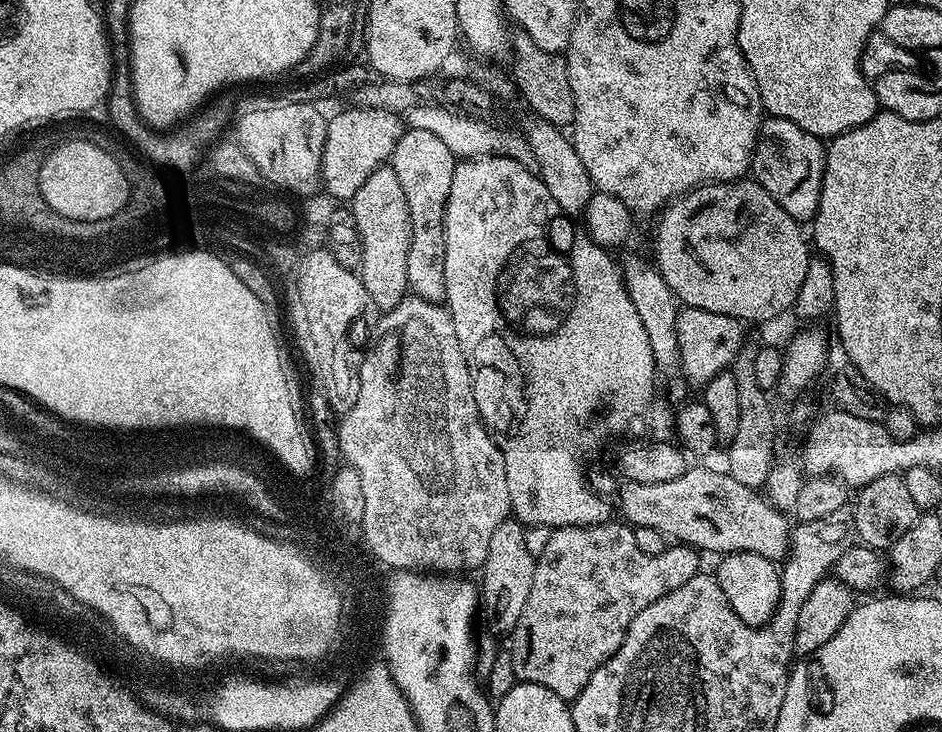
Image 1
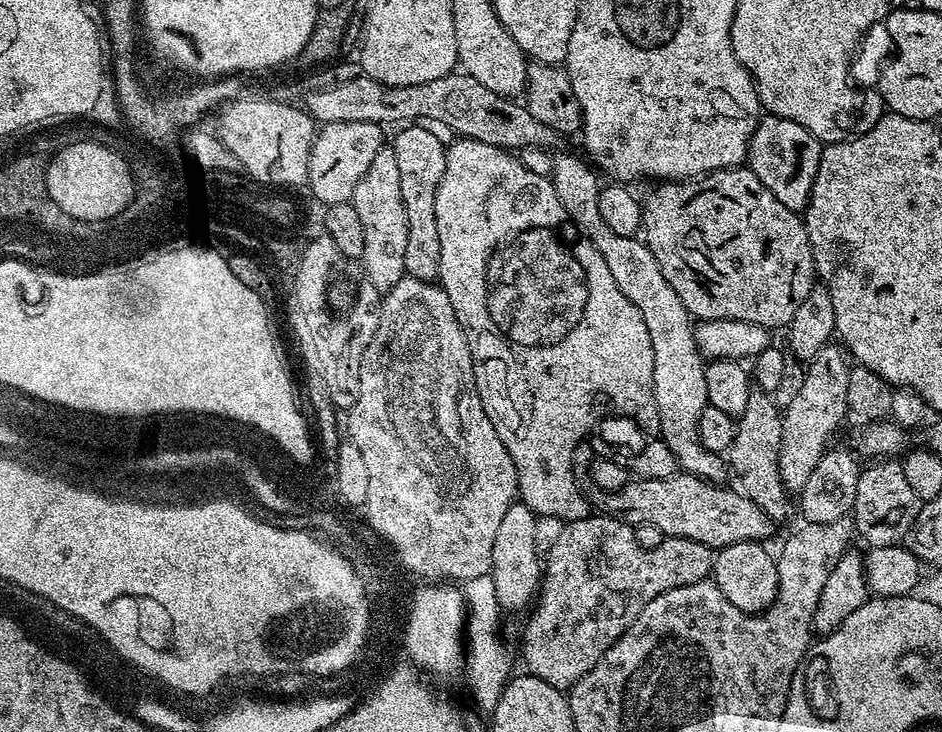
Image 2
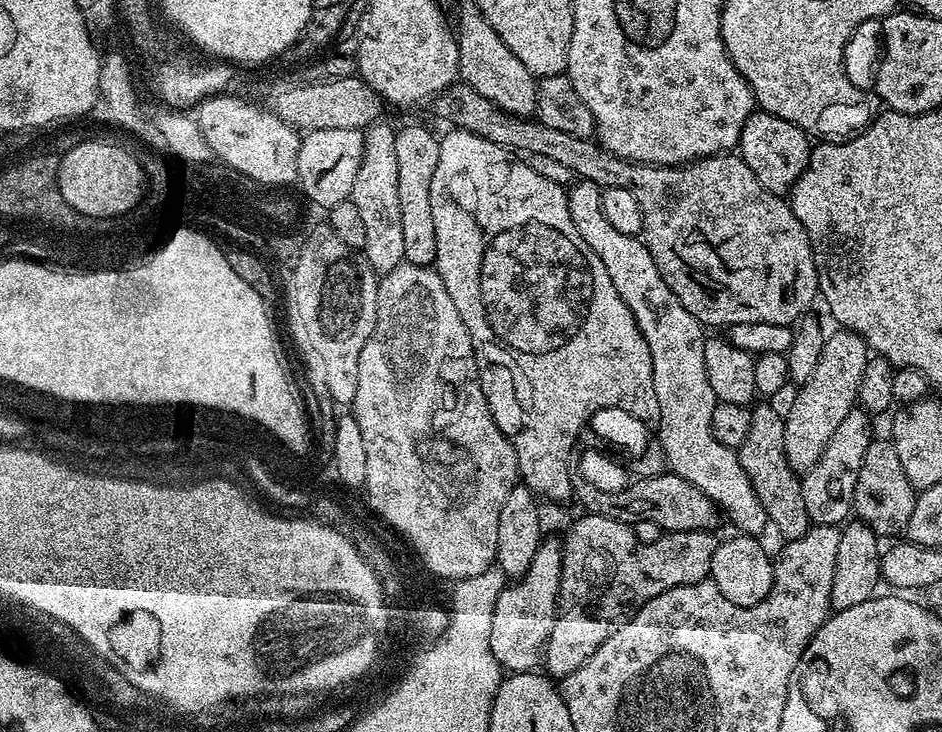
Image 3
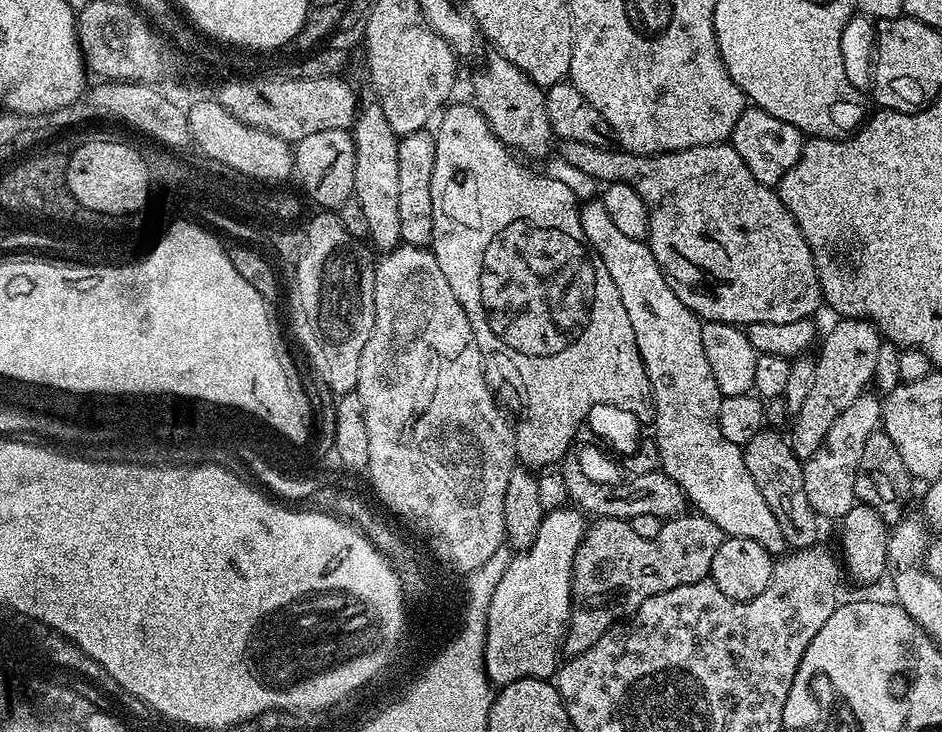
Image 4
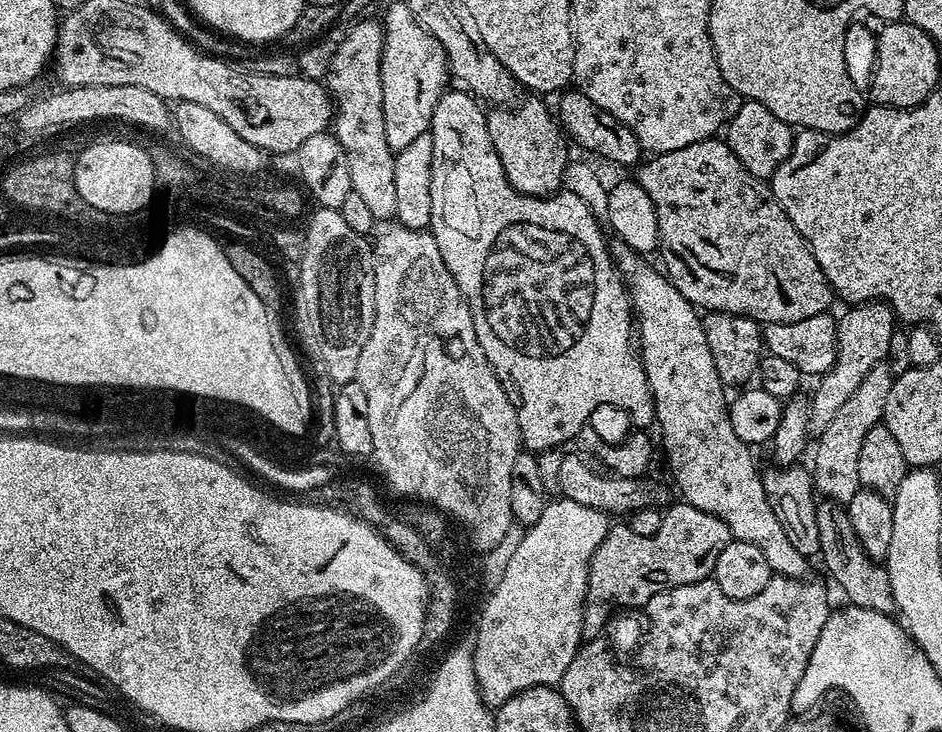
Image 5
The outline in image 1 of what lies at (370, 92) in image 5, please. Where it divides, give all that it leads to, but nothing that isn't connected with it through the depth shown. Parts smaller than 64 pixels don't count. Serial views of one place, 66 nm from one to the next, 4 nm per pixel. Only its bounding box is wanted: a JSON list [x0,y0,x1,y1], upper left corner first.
[350,166,410,313]

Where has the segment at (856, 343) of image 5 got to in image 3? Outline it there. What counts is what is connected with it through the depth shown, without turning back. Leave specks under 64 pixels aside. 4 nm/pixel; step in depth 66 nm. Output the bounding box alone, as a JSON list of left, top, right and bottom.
[784,330,870,472]

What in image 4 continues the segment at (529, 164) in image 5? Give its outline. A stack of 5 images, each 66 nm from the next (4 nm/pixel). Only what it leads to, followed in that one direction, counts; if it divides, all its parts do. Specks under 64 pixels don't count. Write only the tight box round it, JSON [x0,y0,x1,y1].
[472,54,554,160]

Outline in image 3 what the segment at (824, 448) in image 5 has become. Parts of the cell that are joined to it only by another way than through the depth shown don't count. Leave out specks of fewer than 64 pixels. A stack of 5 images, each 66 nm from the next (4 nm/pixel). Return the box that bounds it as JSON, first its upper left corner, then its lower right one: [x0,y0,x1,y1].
[800,406,870,525]

